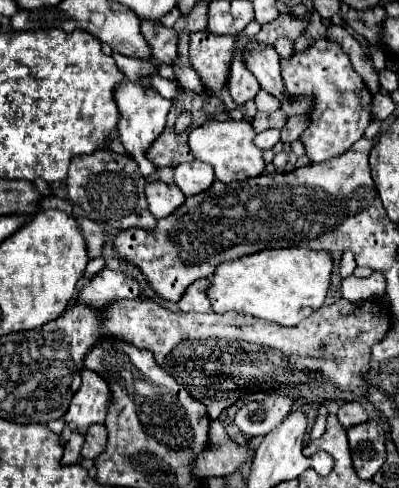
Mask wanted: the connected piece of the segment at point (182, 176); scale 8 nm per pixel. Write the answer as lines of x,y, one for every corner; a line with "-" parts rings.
191,161
191,163
181,163
179,167
175,167
175,183
181,187
181,191
187,197
205,193
213,181
215,181
215,175
209,163

